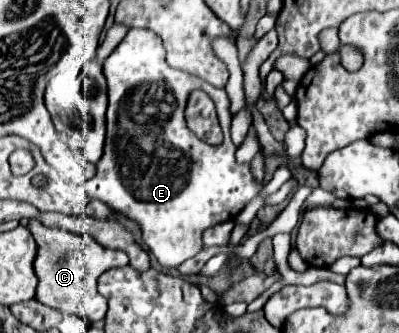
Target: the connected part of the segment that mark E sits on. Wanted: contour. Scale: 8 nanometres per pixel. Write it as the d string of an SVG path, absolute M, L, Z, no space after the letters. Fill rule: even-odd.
M129 29L125 39L115 47L115 51L103 63L103 73L107 79L107 93L109 93L107 139L105 139L105 153L97 165L97 175L85 185L87 195L109 205L119 217L135 221L141 229L143 245L155 255L155 259L163 267L177 267L183 261L195 257L203 249L201 243L203 229L215 223L235 219L251 203L251 199L255 199L261 193L261 189L265 189L273 173L281 167L281 159L277 155L263 155L265 177L261 183L253 177L249 163L237 163L235 145L229 135L231 111L229 111L227 91L213 87L211 83L203 81L197 75L171 69L165 63L161 37L149 29ZM195 89L205 91L217 105L219 123L225 135L225 141L221 145L209 145L187 129L185 105L187 105L187 97Z

